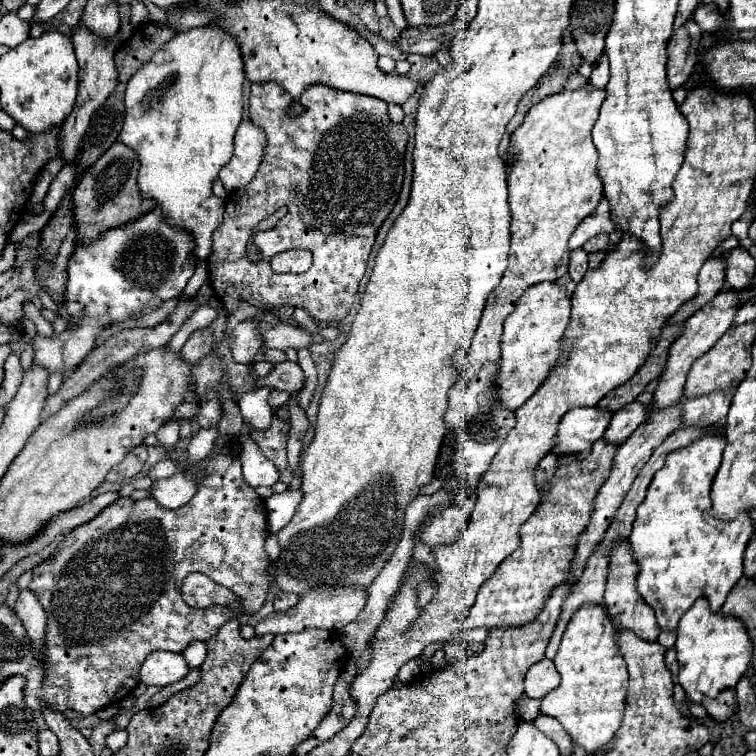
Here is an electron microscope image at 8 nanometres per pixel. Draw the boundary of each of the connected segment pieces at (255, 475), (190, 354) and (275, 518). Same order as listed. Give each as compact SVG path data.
M243 434L239 438L239 444L247 444L247 446L241 446L243 448L243 476L245 476L245 482L252 488L271 487L275 484L279 480L279 468L269 458L263 456L259 446L247 434Z
M205 326L205 328L199 328L191 334L191 338L185 342L181 354L187 362L195 364L197 360L201 360L205 354L209 354L213 348L213 328L211 326Z
M297 488L297 490L287 490L283 494L273 494L265 500L271 532L279 532L283 526L287 526L287 522L291 522L301 498L303 498L303 490Z

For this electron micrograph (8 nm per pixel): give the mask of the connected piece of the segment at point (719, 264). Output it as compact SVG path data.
M717 254L717 256L711 256L701 272L699 272L699 290L697 290L697 296L693 300L689 300L687 304L683 304L677 314L669 320L669 324L681 324L685 322L689 316L693 316L703 304L711 302L717 292L721 290L721 286L725 284L725 276L723 276L723 254Z

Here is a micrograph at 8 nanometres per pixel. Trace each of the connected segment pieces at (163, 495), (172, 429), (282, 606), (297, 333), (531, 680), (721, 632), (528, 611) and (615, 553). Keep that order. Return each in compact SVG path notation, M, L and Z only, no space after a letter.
M175 474L171 478L157 480L151 488L151 498L155 498L163 508L177 510L185 506L197 492L201 476L195 474Z
M173 418L173 420L167 422L163 428L159 428L157 438L159 438L163 450L169 450L169 448L179 440L179 426L181 426L181 420L179 420L179 418Z
M279 594L275 600L273 600L273 604L275 604L275 610L289 610L289 608L293 608L295 604L297 604L297 600L299 600L299 596L297 594Z
M261 322L261 332L265 338L267 348L277 348L277 350L287 350L287 348L311 348L313 338L309 332L293 326L293 324L269 324Z
M543 658L541 662L537 662L535 666L529 668L529 672L525 676L525 694L529 698L541 700L553 688L557 688L559 682L561 682L561 676L559 676L553 660Z
M703 598L697 600L683 614L677 630L675 650L677 650L677 662L679 662L679 684L687 694L687 702L695 702L695 704L701 704L703 698L715 698L715 694L719 694L723 688L735 688L751 660L751 640L743 624L739 624L737 618L725 618L721 614L713 614L709 610L707 600Z
M603 438L593 444L591 454L583 460L575 456L559 458L559 466L551 480L551 490L545 502L527 520L527 524L523 524L519 532L519 548L511 556L507 556L507 560L499 564L495 574L481 586L477 602L471 608L469 616L463 620L459 618L463 628L491 630L505 624L523 624L543 610L547 596L551 596L551 588L567 580L571 556L575 556L575 540L579 540L579 532L583 532L583 528L587 526L595 492L599 492L599 484L603 484L603 480L611 472L617 448L617 444Z
M621 540L613 546L611 550L611 564L609 564L609 576L607 576L607 590L605 590L605 608L611 616L611 622L615 624L617 630L631 630L633 634L637 634L639 638L647 640L647 642L655 642L661 628L657 626L655 614L649 608L649 604L643 602L643 598L639 596L637 588L635 588L635 578L637 578L637 562L633 560L631 554L631 546L627 540Z

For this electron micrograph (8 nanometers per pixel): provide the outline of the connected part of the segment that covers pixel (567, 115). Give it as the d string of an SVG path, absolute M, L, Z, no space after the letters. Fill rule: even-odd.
M593 84L547 96L527 112L523 124L511 134L515 164L509 166L509 266L485 304L471 352L467 356L455 356L455 364L465 378L473 378L487 362L501 358L503 320L513 312L519 296L529 286L541 280L555 282L567 272L571 254L569 236L603 198L591 128L597 122L605 96L605 88L593 88Z

